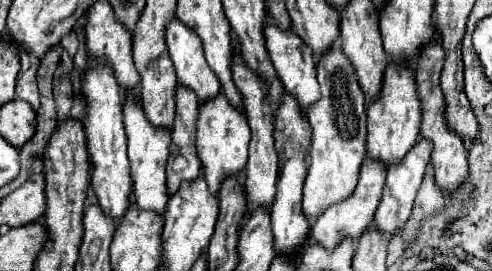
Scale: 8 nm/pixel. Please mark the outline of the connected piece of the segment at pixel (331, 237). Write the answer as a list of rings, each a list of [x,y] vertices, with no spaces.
[[[366,159],[362,163],[362,169],[360,169],[360,179],[358,179],[358,185],[354,189],[354,193],[344,199],[342,203],[336,203],[332,207],[328,207],[318,219],[316,223],[312,225],[310,229],[310,235],[312,239],[322,245],[328,253],[332,253],[344,239],[352,239],[352,241],[358,241],[360,235],[364,231],[370,229],[372,221],[374,221],[374,211],[380,203],[380,197],[382,197],[382,183],[386,179],[386,167],[382,163],[376,163],[372,159]]]

